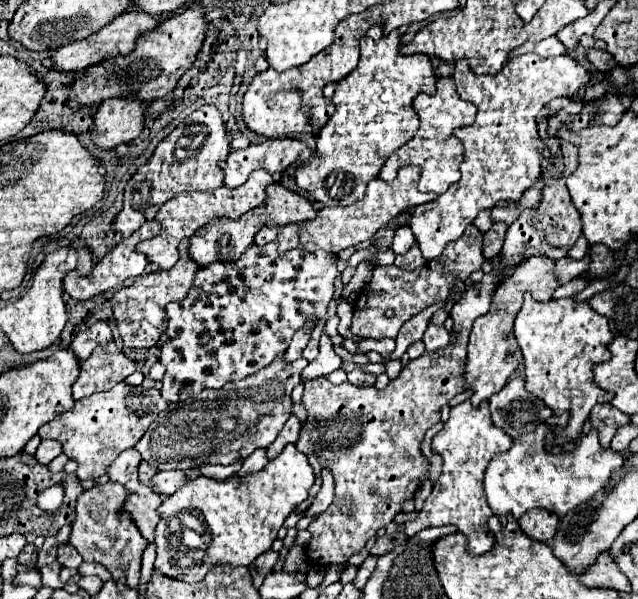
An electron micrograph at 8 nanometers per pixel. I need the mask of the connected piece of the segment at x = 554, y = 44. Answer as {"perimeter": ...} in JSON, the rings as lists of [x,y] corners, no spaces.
{"perimeter":[[[550,36],[550,38],[542,40],[542,42],[526,42],[526,44],[522,44],[520,48],[516,48],[512,52],[512,56],[518,56],[522,52],[534,52],[534,54],[538,54],[542,58],[548,58],[548,56],[560,56],[560,54],[564,54],[566,46],[556,36]]]}

